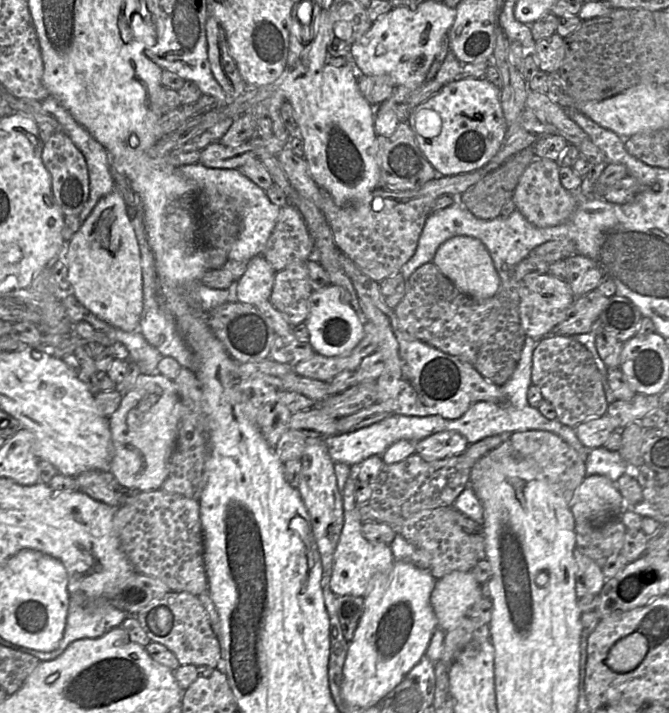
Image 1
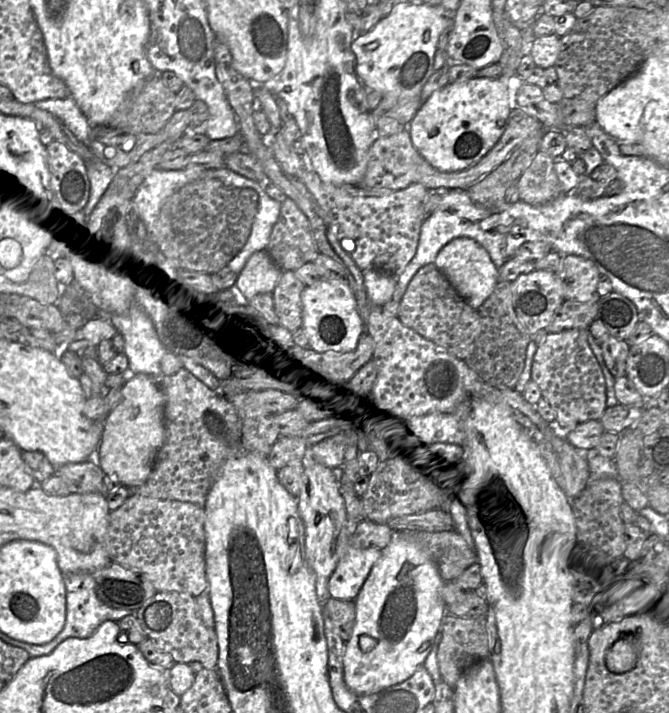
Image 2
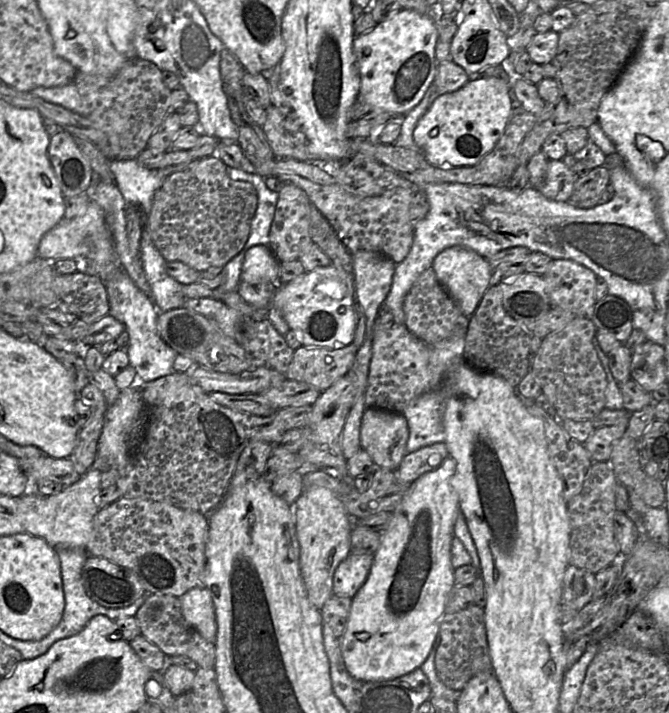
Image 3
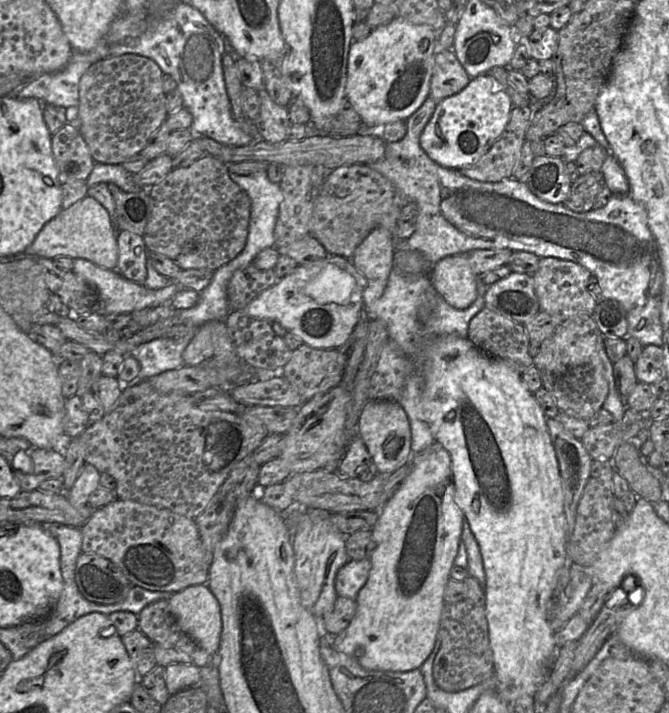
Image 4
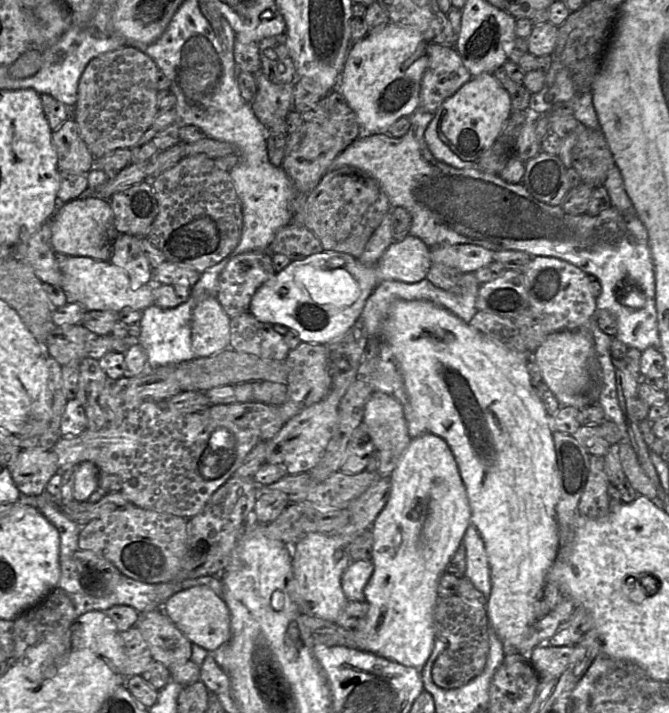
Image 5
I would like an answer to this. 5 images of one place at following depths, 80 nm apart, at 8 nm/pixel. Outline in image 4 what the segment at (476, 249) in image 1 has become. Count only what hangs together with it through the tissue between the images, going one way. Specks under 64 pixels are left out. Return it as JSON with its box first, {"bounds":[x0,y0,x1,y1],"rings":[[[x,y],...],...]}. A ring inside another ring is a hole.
{"bounds":[429,255,479,309],"rings":[[[464,255],[440,259],[431,267],[429,276],[435,290],[455,309],[466,309],[477,298],[479,278]]]}

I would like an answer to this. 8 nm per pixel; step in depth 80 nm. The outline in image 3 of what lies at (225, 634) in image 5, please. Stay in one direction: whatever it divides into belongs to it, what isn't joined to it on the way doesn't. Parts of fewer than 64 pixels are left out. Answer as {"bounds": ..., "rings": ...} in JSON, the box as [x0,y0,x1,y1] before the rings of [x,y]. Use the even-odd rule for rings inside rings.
{"bounds":[178,587,217,644],"rings":[[[196,587],[178,598],[186,621],[204,639],[215,644],[217,624],[210,591],[206,587]]]}

